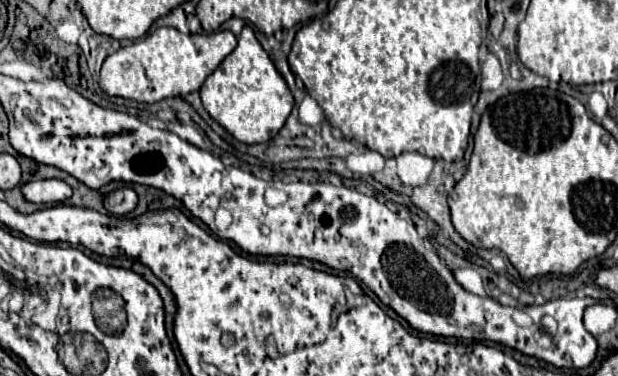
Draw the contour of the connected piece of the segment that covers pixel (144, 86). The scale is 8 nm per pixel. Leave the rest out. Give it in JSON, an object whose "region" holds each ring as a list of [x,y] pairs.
{"region":[[[159,27],[149,33],[145,39],[135,41],[127,47],[121,47],[105,59],[100,70],[100,87],[107,95],[117,95],[125,99],[135,99],[141,103],[157,103],[169,97],[185,97],[191,91],[199,91],[203,81],[219,67],[219,63],[237,47],[235,35],[228,30],[204,34],[179,33],[173,27]]]}

